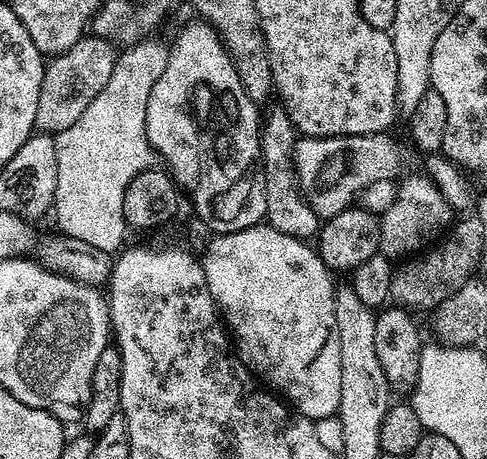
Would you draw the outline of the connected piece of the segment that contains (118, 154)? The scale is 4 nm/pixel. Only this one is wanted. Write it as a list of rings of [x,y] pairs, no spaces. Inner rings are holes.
[[[149,36],[138,44],[123,49],[113,66],[112,75],[105,89],[89,104],[88,110],[68,130],[54,136],[56,150],[56,190],[52,216],[58,219],[57,231],[63,236],[76,238],[90,246],[111,254],[117,253],[124,244],[128,225],[124,218],[124,190],[133,178],[146,169],[157,165],[158,155],[147,138],[148,97],[153,86],[167,66],[169,45],[158,36]]]

